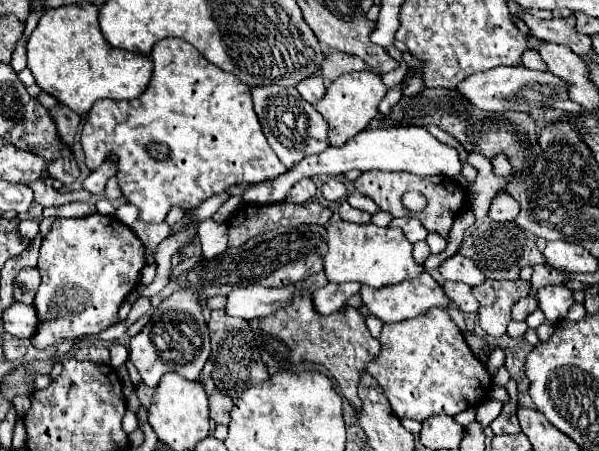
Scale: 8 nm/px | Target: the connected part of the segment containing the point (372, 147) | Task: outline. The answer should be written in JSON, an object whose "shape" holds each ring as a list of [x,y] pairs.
{"shape":[[[406,126],[406,128],[370,128],[356,134],[352,140],[348,140],[340,148],[328,148],[322,154],[308,156],[300,160],[292,170],[288,170],[284,176],[272,180],[272,182],[260,182],[244,192],[244,202],[250,204],[276,204],[284,202],[288,190],[302,178],[312,178],[316,174],[344,174],[350,170],[384,170],[384,172],[412,172],[418,176],[456,176],[462,170],[462,162],[458,158],[458,152],[446,144],[440,144],[426,128],[420,126]]]}

